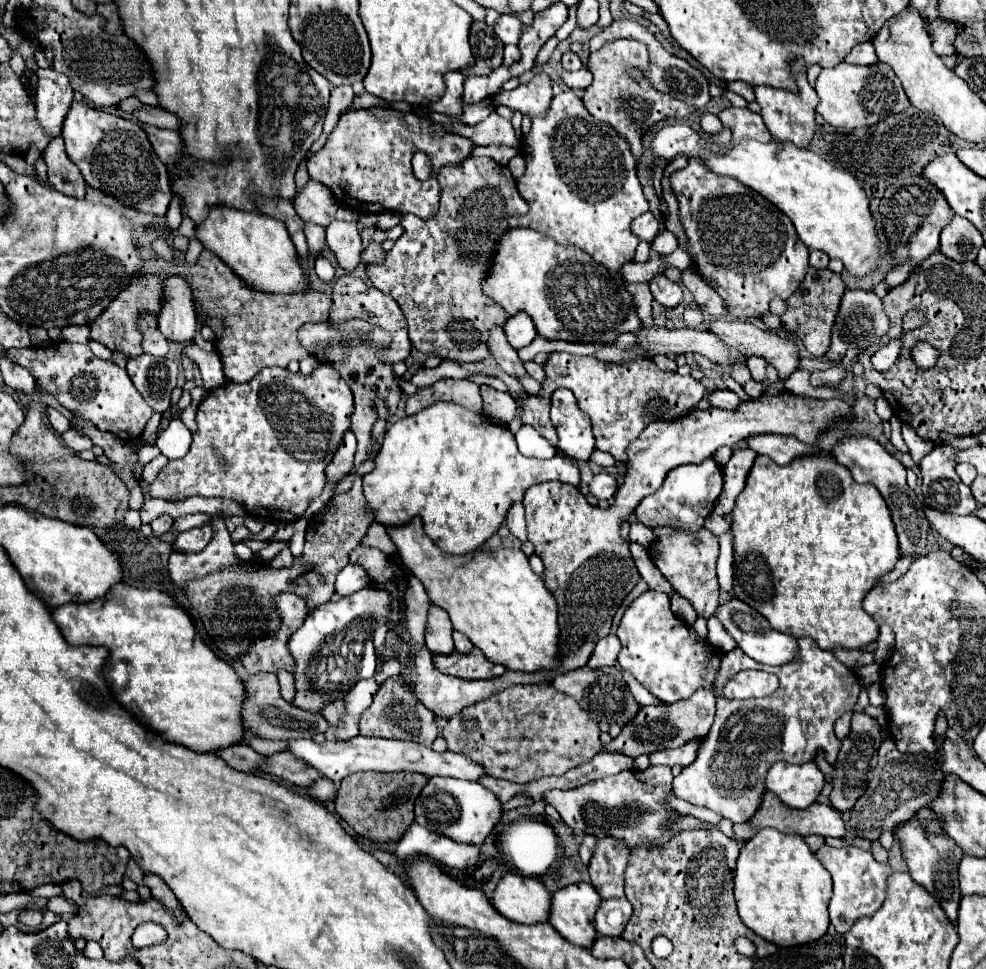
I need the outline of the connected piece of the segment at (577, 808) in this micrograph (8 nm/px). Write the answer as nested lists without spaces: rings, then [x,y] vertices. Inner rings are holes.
[[[649,766],[647,770],[625,770],[615,776],[605,776],[593,782],[587,782],[579,788],[571,790],[551,790],[545,792],[543,800],[551,804],[563,818],[563,822],[577,830],[593,834],[595,838],[615,836],[627,842],[629,848],[635,848],[637,844],[649,844],[655,842],[663,844],[673,832],[663,830],[661,826],[671,822],[667,804],[667,796],[671,794],[671,782],[673,774],[667,766]]]

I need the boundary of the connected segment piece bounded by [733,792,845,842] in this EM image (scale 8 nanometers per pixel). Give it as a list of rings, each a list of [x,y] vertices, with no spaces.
[[[765,792],[763,798],[761,798],[761,804],[757,808],[757,812],[753,814],[751,820],[743,822],[743,824],[733,824],[733,832],[735,832],[735,838],[739,842],[745,842],[747,838],[753,838],[755,832],[763,826],[769,826],[769,828],[775,828],[779,832],[785,832],[785,834],[799,834],[799,836],[809,836],[809,834],[819,834],[819,836],[831,836],[831,838],[843,838],[845,836],[845,824],[843,824],[843,818],[841,814],[831,808],[829,804],[811,804],[809,808],[805,810],[793,810],[793,808],[787,808],[785,804],[781,804],[771,792]]]

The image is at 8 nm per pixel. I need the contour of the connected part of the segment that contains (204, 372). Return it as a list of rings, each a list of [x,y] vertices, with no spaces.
[[[187,344],[183,352],[197,364],[197,368],[201,372],[201,378],[203,378],[203,388],[205,390],[213,390],[213,388],[217,388],[219,384],[225,382],[221,360],[213,350],[207,352],[207,350],[199,348],[197,344]]]

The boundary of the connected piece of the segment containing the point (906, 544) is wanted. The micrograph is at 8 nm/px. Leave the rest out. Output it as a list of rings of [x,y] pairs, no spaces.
[[[861,434],[843,438],[841,442],[835,444],[831,454],[839,464],[843,464],[851,470],[855,482],[873,484],[881,492],[881,496],[885,498],[885,502],[891,510],[891,516],[893,516],[893,522],[897,528],[901,554],[911,554],[913,558],[923,556],[923,548],[927,546],[927,534],[931,528],[923,516],[923,506],[921,506],[919,498],[915,496],[915,492],[905,482],[905,466],[899,460],[895,460],[875,438],[861,436]]]

